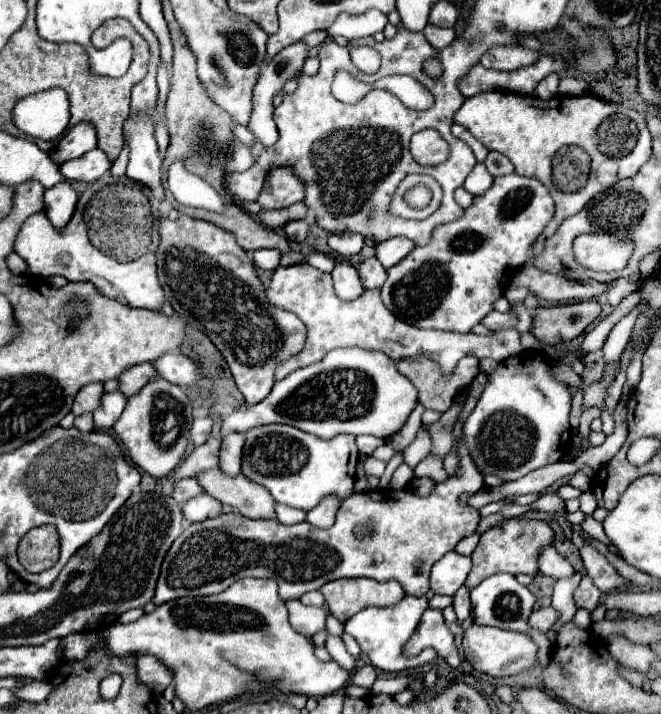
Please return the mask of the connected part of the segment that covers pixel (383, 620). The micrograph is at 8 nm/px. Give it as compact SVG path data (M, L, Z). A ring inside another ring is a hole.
M405 596L397 606L387 606L387 608L371 606L371 608L363 608L363 612L357 612L353 618L349 618L345 622L345 632L351 634L359 642L363 654L369 656L371 664L375 668L385 670L385 672L401 672L401 670L421 668L423 664L431 665L432 669L424 676L424 691L431 692L435 688L435 682L437 682L437 653L435 650L427 648L419 655L413 656L413 658L403 654L403 648L405 648L407 640L411 638L411 634L415 632L419 620L421 620L421 614L425 610L427 610L427 598Z

